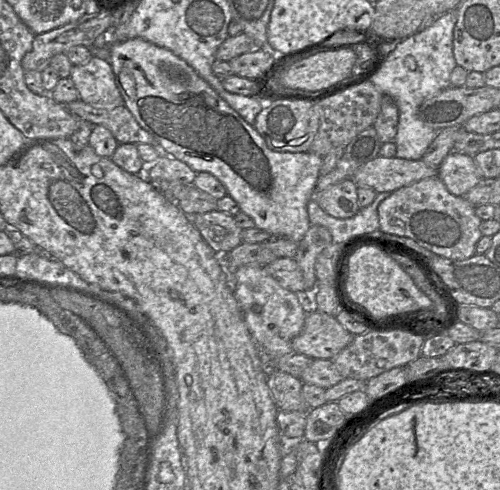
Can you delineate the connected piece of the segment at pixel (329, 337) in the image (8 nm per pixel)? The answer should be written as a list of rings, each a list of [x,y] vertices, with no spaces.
[[[319,310],[308,313],[301,332],[292,340],[292,350],[312,359],[332,359],[354,338],[335,318]]]

